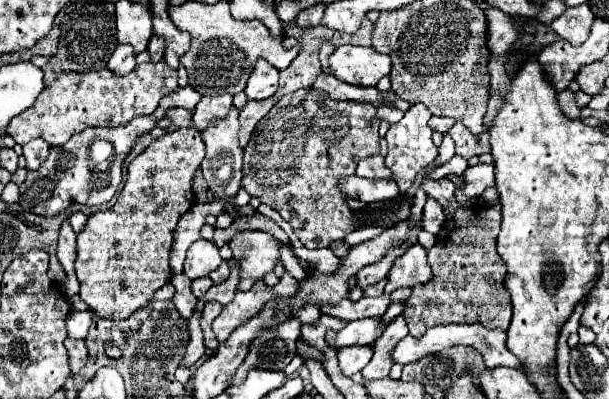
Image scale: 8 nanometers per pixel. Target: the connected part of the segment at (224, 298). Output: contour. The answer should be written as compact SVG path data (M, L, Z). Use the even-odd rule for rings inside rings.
M229 258L227 264L229 264L229 268L231 268L229 278L227 278L225 282L221 282L221 284L213 284L213 286L207 290L207 294L203 296L205 302L217 300L217 302L221 302L221 304L229 304L229 302L233 300L233 296L235 296L235 292L237 292L237 284L239 284L239 268L237 268L237 260L233 260L233 258Z

